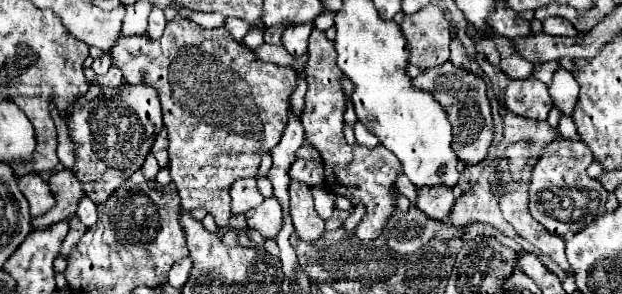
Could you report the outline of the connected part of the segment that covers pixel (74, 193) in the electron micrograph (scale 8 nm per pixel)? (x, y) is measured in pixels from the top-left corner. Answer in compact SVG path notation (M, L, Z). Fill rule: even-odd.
M62 169L62 171L52 173L48 179L48 185L56 197L56 207L54 207L54 211L48 211L48 215L40 215L38 219L32 219L34 229L48 227L62 219L64 221L70 219L76 213L80 199L84 197L84 189L82 189L84 185L82 185L82 181L76 179L72 169Z

